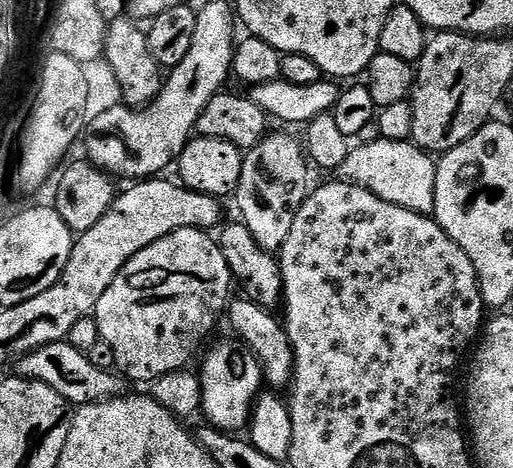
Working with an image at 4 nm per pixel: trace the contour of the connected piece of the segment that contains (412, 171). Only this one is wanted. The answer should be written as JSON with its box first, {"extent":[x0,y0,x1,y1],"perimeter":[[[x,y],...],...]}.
{"extent":[337,139,436,216],"perimeter":[[[379,139],[363,147],[350,149],[337,173],[342,180],[363,187],[384,202],[403,206],[405,210],[413,210],[425,216],[432,214],[436,162],[430,154],[412,142]]]}

